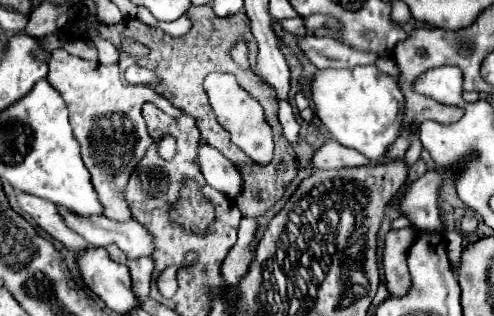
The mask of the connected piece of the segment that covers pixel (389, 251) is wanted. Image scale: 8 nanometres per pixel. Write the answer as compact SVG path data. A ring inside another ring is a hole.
M398 229L390 231L386 235L386 245L384 245L384 279L388 281L390 295L404 295L410 287L410 275L406 267L406 253L408 247L414 243L414 229Z

